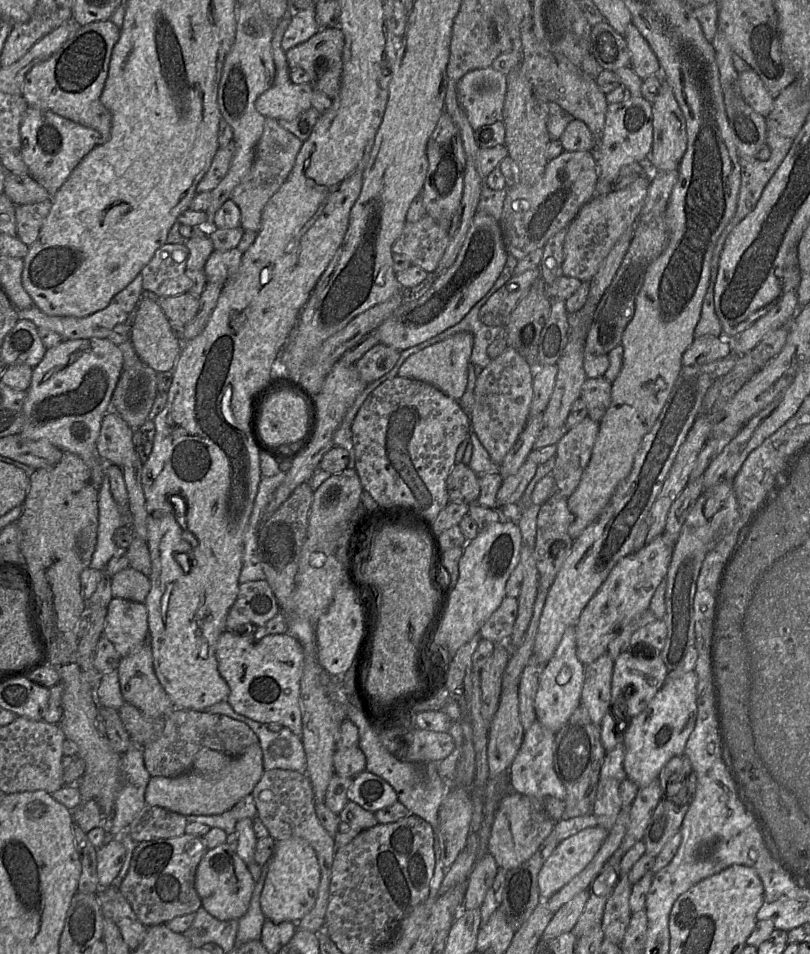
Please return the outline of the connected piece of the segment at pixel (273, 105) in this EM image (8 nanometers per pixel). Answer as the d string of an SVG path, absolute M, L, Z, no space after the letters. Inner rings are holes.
M286 14L275 26L272 39L275 79L273 85L263 92L255 102L257 111L265 118L275 120L294 120L312 107L312 87L309 83L295 84L289 76L287 55L281 46L283 35L292 16Z

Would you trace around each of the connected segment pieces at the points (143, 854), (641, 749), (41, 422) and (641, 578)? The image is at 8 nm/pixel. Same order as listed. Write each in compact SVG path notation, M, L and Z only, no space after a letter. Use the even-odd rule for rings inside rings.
M184 833L178 837L140 842L135 846L129 870L119 884L119 890L130 903L139 921L146 927L166 924L175 917L195 913L202 907L195 889L195 877L200 860L209 850L203 837Z
M694 670L679 678L666 680L647 707L630 719L630 726L623 738L624 770L627 778L639 789L658 779L661 769L670 759L684 754L697 718L697 681Z
M108 338L64 340L46 350L41 362L34 367L23 406L24 424L19 435L27 440L47 440L63 452L79 456L91 469L95 486L102 484L105 463L97 451L103 416L111 409L111 397L123 370L123 354Z
M663 534L640 550L624 556L581 612L576 623L577 657L589 665L607 652L609 643L639 613L647 610L652 596L667 576L675 544L665 541Z

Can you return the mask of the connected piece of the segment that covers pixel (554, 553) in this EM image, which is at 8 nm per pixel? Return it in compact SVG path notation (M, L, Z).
M553 493L541 504L534 548L541 587L551 587L571 552L574 540L568 529L572 521L567 497Z

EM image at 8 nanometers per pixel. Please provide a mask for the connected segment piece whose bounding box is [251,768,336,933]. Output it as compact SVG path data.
M280 768L264 770L262 777L254 787L251 795L253 796L256 804L257 817L266 826L269 831L269 835L273 837L274 840L283 840L291 837L299 837L309 842L309 844L316 852L321 873L318 896L312 910L296 924L298 929L317 933L321 928L323 928L325 923L325 916L330 897L332 865L336 853L336 848L334 837L332 837L331 834L321 825L317 818L315 812L315 797L312 790L311 781L306 773L300 773L294 770L285 770Z

